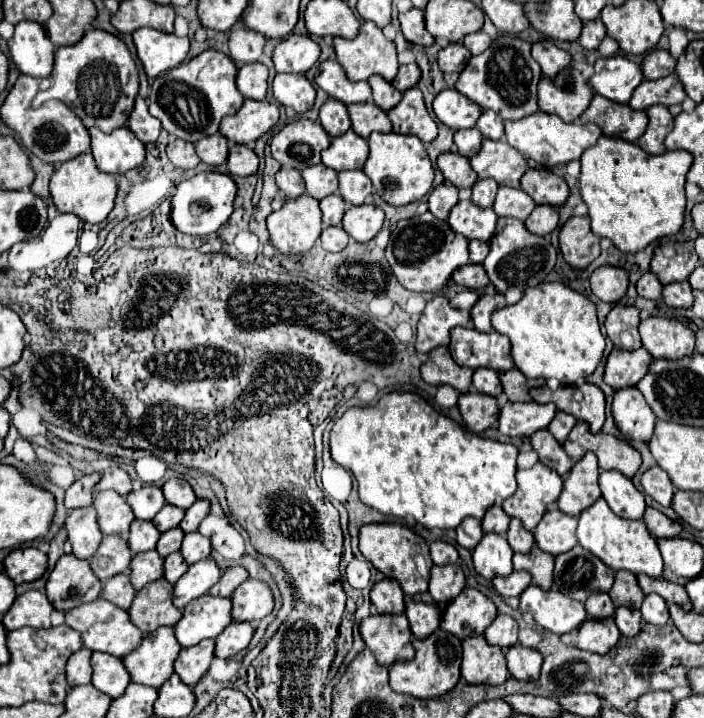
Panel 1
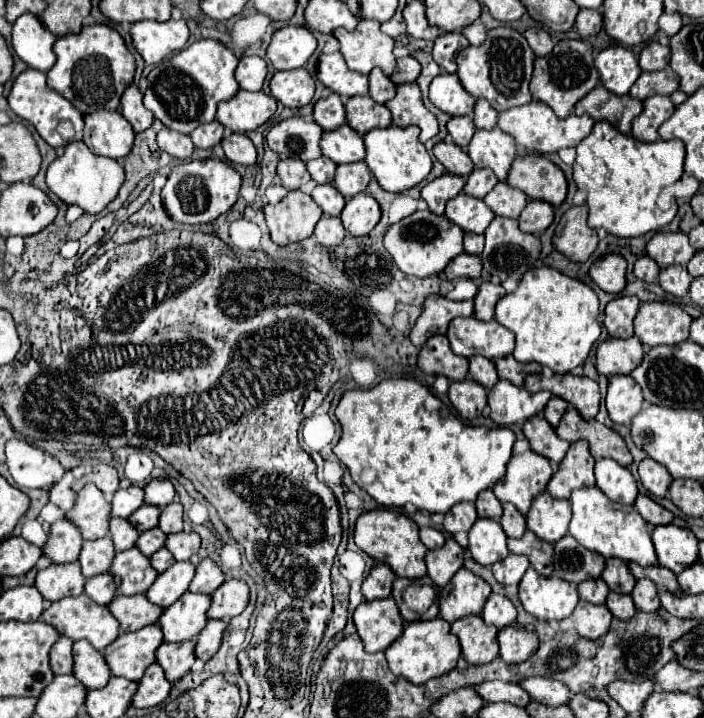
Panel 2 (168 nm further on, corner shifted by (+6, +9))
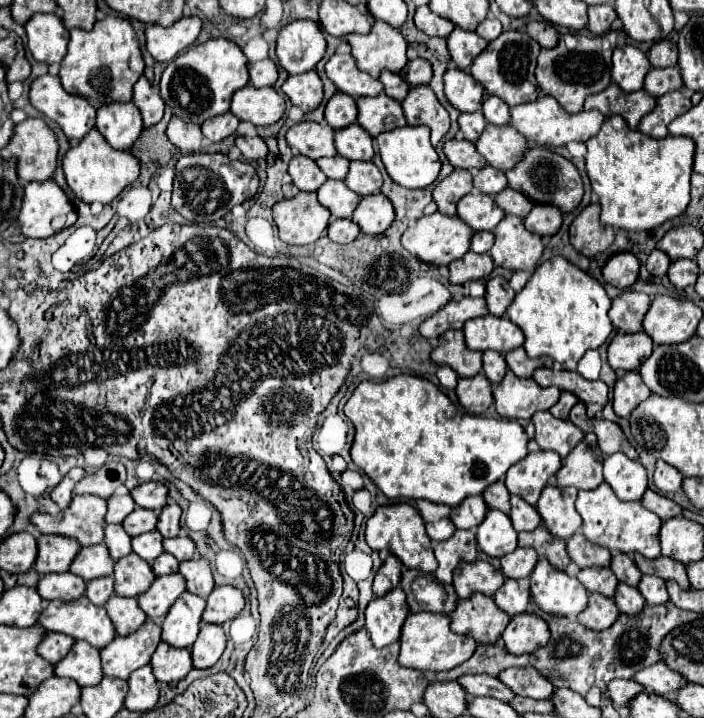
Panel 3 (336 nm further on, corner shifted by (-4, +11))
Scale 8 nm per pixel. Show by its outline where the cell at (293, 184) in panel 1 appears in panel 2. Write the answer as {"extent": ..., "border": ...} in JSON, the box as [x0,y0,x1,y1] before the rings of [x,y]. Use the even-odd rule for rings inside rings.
{"extent":[278,159,310,191],"border":[[[286,159],[278,163],[278,177],[282,179],[282,187],[288,191],[300,189],[300,185],[310,181],[310,173],[306,171],[306,165],[298,159]]]}

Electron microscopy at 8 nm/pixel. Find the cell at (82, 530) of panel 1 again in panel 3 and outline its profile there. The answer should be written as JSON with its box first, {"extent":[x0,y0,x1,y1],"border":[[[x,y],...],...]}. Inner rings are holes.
{"extent":[34,537,80,575],"border":[[[40,537],[38,539],[38,557],[34,561],[34,569],[38,575],[46,573],[64,573],[68,571],[72,559],[80,545],[76,541],[68,541],[68,537]]]}

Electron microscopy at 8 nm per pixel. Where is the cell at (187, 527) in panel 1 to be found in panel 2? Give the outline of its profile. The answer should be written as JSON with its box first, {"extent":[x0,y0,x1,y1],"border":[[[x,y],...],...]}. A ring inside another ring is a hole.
{"extent":[158,501,184,535],"border":[[[176,501],[176,503],[166,505],[162,509],[162,515],[160,515],[160,523],[158,525],[168,535],[182,531],[182,525],[184,525],[184,507],[182,507],[182,503]]]}

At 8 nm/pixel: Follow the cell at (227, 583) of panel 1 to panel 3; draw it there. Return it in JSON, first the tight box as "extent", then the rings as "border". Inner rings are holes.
{"extent":[178,559,214,597],"border":[[[190,559],[180,563],[178,573],[186,579],[186,591],[194,593],[198,597],[208,597],[214,589],[214,581],[212,581],[212,569],[208,565],[206,559]]]}

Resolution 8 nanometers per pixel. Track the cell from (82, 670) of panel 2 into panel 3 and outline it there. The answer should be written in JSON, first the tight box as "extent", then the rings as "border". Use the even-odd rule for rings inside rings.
{"extent":[54,641,102,687],"border":[[[76,641],[70,653],[54,663],[54,675],[74,679],[80,687],[96,685],[102,677],[100,651],[92,649],[86,641]]]}

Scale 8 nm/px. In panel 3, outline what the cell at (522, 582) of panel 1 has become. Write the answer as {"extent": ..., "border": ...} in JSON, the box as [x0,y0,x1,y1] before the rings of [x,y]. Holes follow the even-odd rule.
{"extent":[500,547,538,579],"border":[[[518,547],[508,555],[500,557],[500,565],[502,565],[502,573],[510,579],[524,579],[530,577],[534,565],[538,561],[538,555],[534,549],[530,547]]]}

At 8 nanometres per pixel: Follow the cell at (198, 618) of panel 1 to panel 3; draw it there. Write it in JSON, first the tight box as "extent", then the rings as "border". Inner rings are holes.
{"extent":[162,591,206,649],"border":[[[184,591],[170,607],[162,623],[162,641],[176,649],[190,647],[200,631],[204,605],[206,601],[202,597]]]}

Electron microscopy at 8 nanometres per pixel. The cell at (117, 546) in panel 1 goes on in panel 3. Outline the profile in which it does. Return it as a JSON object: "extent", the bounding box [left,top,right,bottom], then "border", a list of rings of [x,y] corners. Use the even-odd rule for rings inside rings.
{"extent":[70,545,114,583],"border":[[[92,545],[92,547],[82,547],[72,565],[70,571],[78,577],[82,577],[86,583],[96,579],[96,577],[104,577],[104,575],[112,575],[114,571],[114,561],[108,557],[108,549],[104,549],[104,545]]]}

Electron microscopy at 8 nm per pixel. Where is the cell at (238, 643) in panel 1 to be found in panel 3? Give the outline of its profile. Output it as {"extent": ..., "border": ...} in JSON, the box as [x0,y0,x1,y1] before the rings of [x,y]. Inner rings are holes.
{"extent":[192,625,226,669],"border":[[[202,625],[198,639],[192,645],[192,667],[206,669],[212,667],[224,653],[226,637],[220,625]]]}

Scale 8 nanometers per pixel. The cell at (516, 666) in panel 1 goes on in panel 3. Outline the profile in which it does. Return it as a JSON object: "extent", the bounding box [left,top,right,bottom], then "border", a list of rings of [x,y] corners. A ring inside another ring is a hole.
{"extent":[502,613,550,653],"border":[[[520,613],[510,619],[508,627],[502,633],[506,649],[510,653],[532,653],[538,647],[544,647],[550,639],[550,629],[544,619],[534,613]]]}

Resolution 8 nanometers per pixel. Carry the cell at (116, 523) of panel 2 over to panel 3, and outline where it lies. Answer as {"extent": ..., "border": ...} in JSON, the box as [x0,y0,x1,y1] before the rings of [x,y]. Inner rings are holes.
{"extent":[104,523,132,561],"border":[[[120,523],[104,527],[104,545],[108,547],[108,553],[114,561],[118,561],[120,557],[126,557],[132,551],[130,537],[128,533],[124,533]]]}

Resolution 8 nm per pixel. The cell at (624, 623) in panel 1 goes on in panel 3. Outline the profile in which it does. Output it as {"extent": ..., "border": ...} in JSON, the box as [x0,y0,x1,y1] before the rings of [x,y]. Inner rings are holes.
{"extent":[614,583,644,615],"border":[[[618,583],[616,595],[614,595],[614,603],[618,605],[620,613],[636,615],[644,607],[644,597],[640,595],[640,591],[636,587],[630,587],[626,583]]]}

